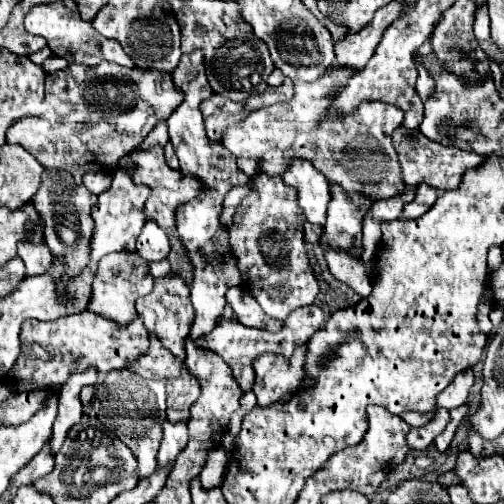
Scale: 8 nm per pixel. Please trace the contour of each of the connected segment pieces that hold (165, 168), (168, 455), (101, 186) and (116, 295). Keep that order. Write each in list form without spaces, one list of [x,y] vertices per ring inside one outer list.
[[[154,146],[150,150],[134,150],[126,156],[122,156],[122,160],[118,160],[118,168],[134,168],[132,170],[132,180],[136,184],[146,184],[152,192],[150,192],[150,202],[144,208],[148,220],[156,220],[156,224],[160,224],[160,228],[164,228],[164,232],[174,232],[174,208],[178,208],[184,202],[190,202],[198,192],[202,182],[190,178],[190,176],[180,176],[180,170],[172,170],[166,162],[164,162],[164,152],[160,146]]]
[[[168,420],[162,424],[162,442],[158,450],[158,466],[160,468],[172,468],[178,452],[186,446],[188,432],[186,432],[186,422],[170,424]]]
[[[90,172],[84,176],[84,186],[94,194],[108,190],[110,182],[112,182],[112,176],[108,172]]]
[[[136,252],[108,254],[98,264],[88,310],[98,314],[98,316],[104,316],[108,320],[114,320],[120,326],[128,326],[138,316],[136,308],[134,308],[136,298],[150,294],[152,284],[154,284],[154,280],[152,280],[152,274],[148,270],[148,262],[142,260]]]

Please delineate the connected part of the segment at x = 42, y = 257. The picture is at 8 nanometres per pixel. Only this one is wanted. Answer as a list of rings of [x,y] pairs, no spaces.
[[[20,242],[18,244],[18,256],[24,260],[26,264],[26,276],[32,274],[42,274],[50,268],[52,264],[52,252],[50,248],[40,242],[40,244],[32,244],[32,242]]]

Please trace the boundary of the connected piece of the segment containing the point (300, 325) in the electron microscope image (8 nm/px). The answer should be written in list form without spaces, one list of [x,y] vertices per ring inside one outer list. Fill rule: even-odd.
[[[302,306],[298,310],[292,312],[292,316],[284,322],[284,328],[280,332],[266,332],[266,330],[256,330],[256,328],[248,328],[244,324],[240,324],[236,318],[224,318],[220,316],[216,320],[216,328],[200,338],[196,338],[196,346],[202,350],[210,350],[214,354],[218,354],[230,368],[232,368],[232,376],[238,382],[242,392],[252,390],[252,362],[266,352],[272,354],[282,354],[282,356],[292,356],[294,348],[300,344],[306,344],[310,340],[310,336],[320,330],[326,322],[324,312],[318,306]]]

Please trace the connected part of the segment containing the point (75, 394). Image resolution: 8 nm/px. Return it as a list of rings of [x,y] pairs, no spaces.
[[[94,366],[86,368],[84,372],[70,374],[70,378],[60,386],[60,398],[58,398],[58,418],[54,422],[54,434],[50,440],[52,452],[56,452],[66,432],[82,420],[82,402],[80,402],[80,390],[84,384],[98,384],[98,370]]]

